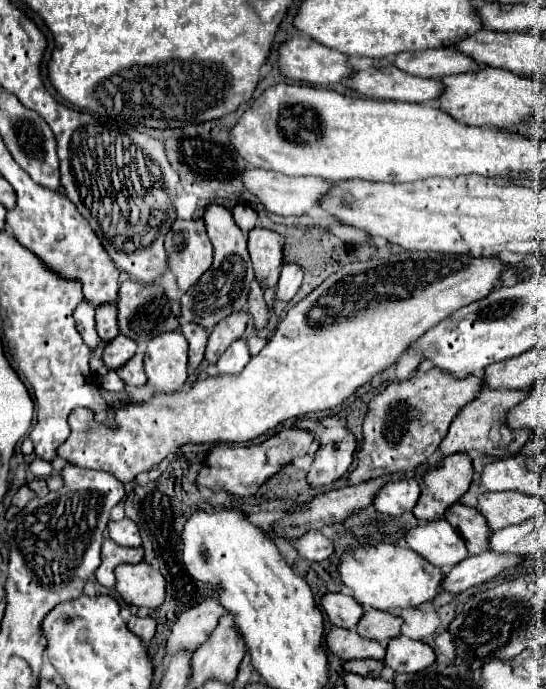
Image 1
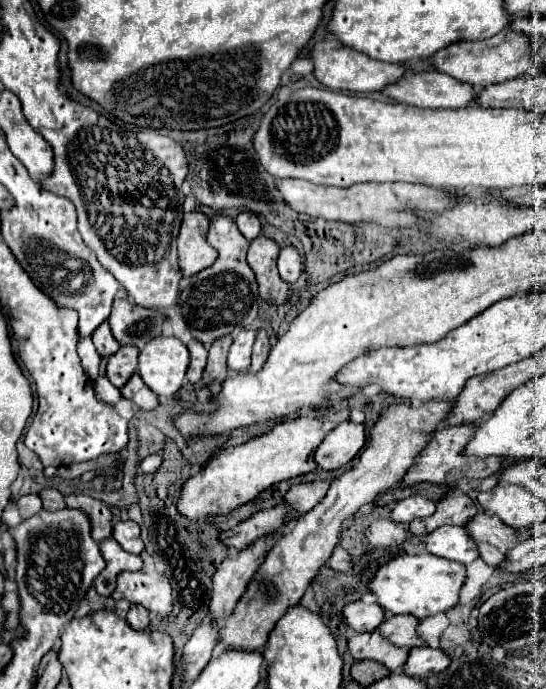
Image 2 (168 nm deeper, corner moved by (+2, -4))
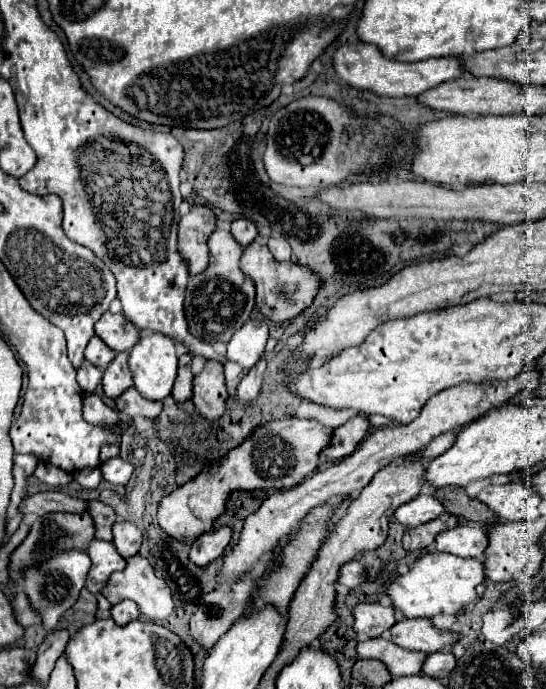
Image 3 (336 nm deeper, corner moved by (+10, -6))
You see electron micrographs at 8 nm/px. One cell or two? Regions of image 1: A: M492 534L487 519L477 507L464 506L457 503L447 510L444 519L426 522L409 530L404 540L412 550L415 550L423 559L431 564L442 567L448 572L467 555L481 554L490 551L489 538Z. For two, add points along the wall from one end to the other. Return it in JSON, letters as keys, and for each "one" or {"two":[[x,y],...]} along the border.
{"A":{"two":[[444,519],[460,534],[469,553]]}}

